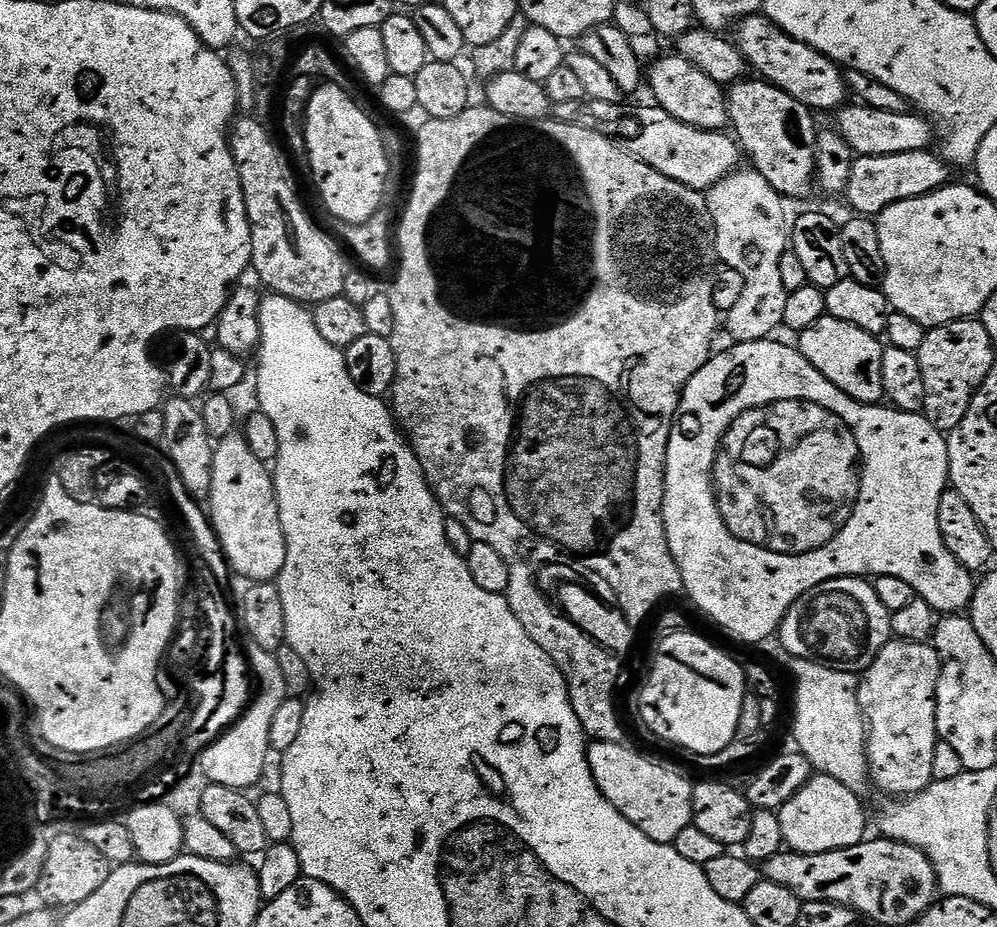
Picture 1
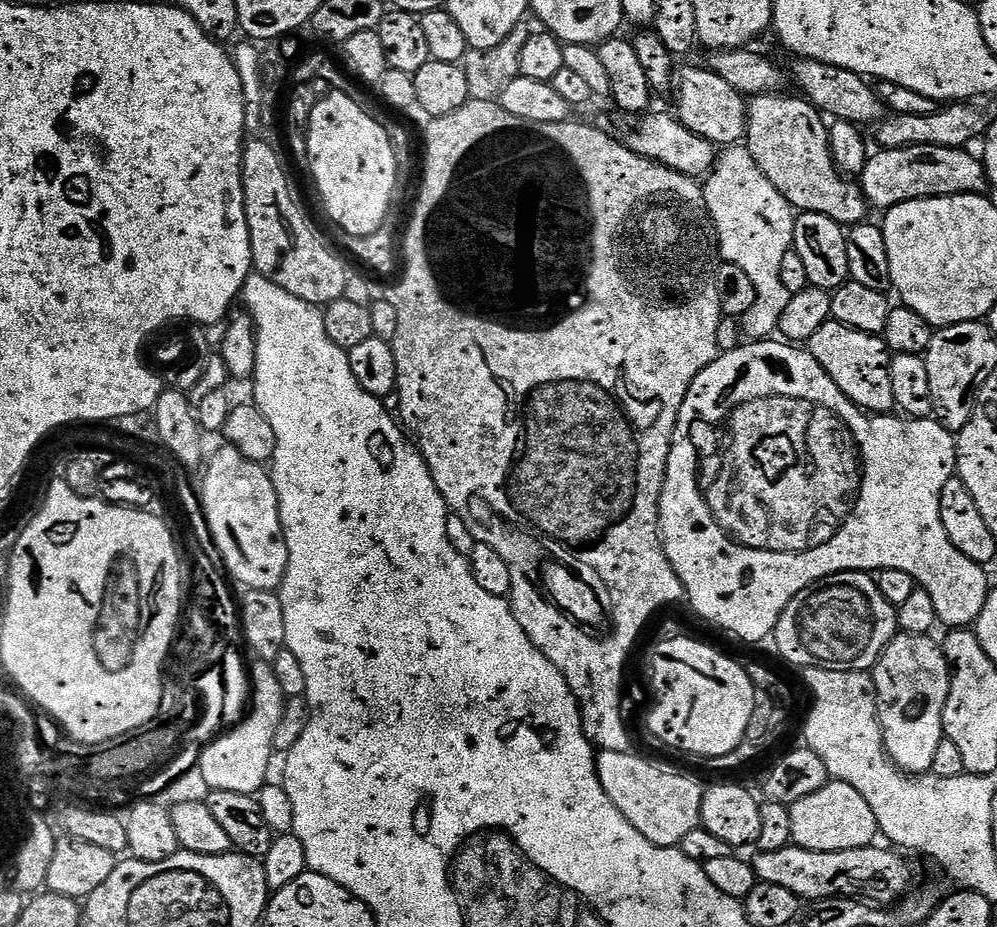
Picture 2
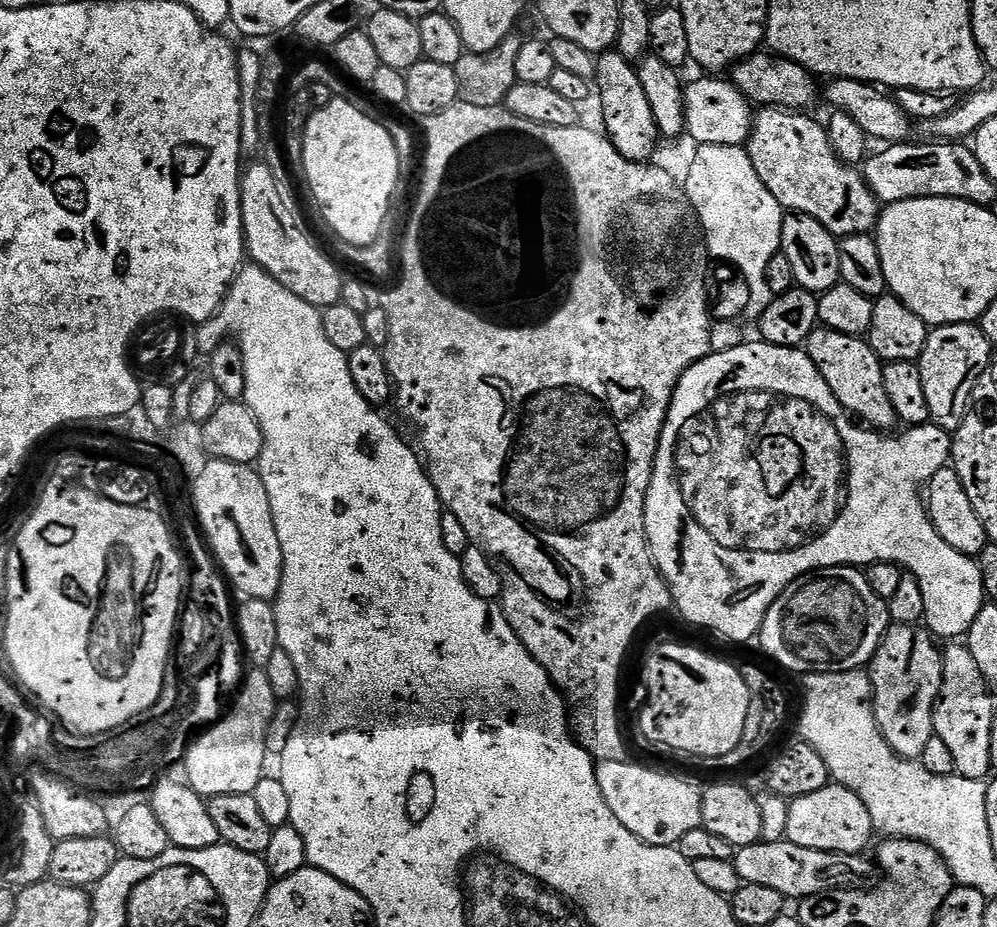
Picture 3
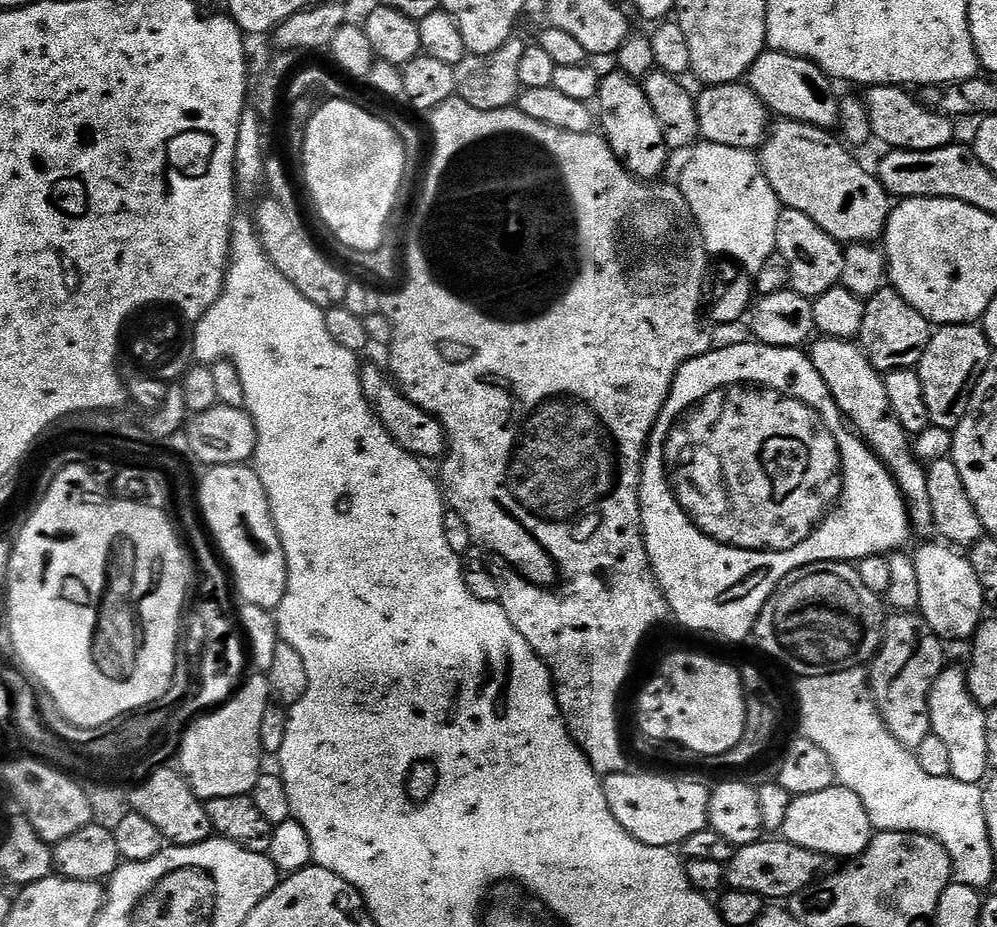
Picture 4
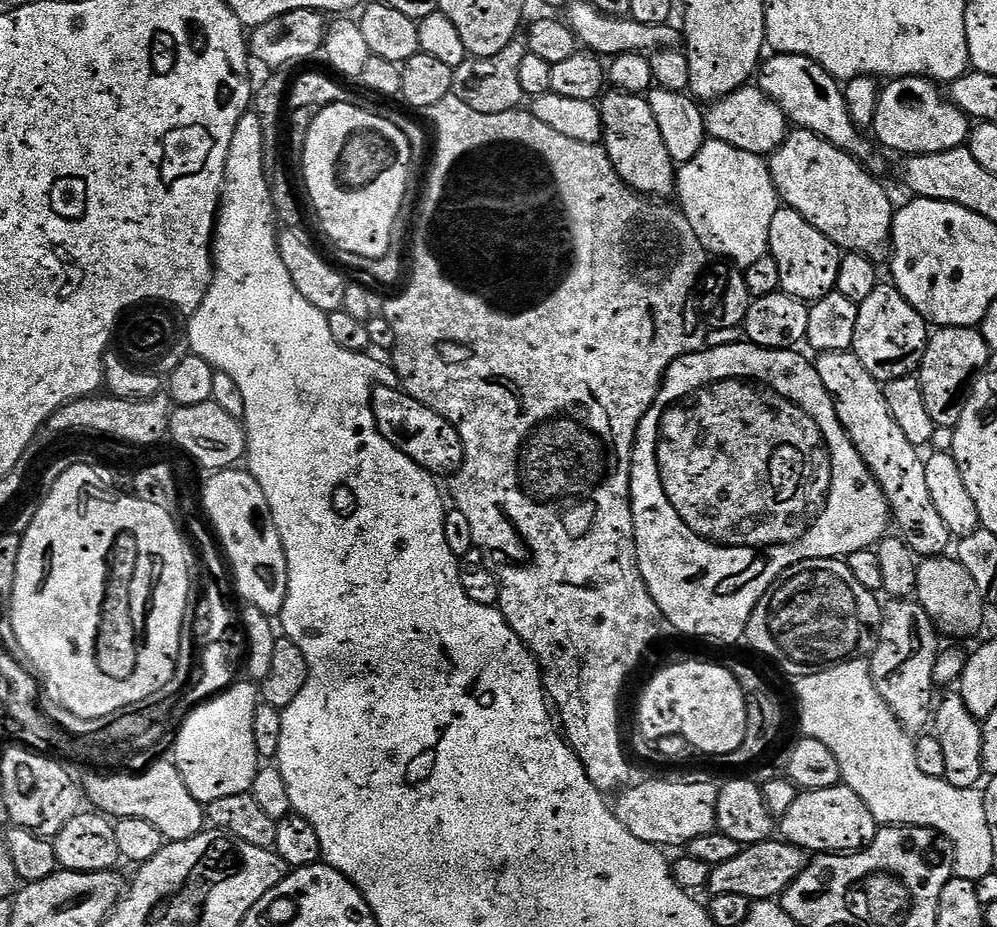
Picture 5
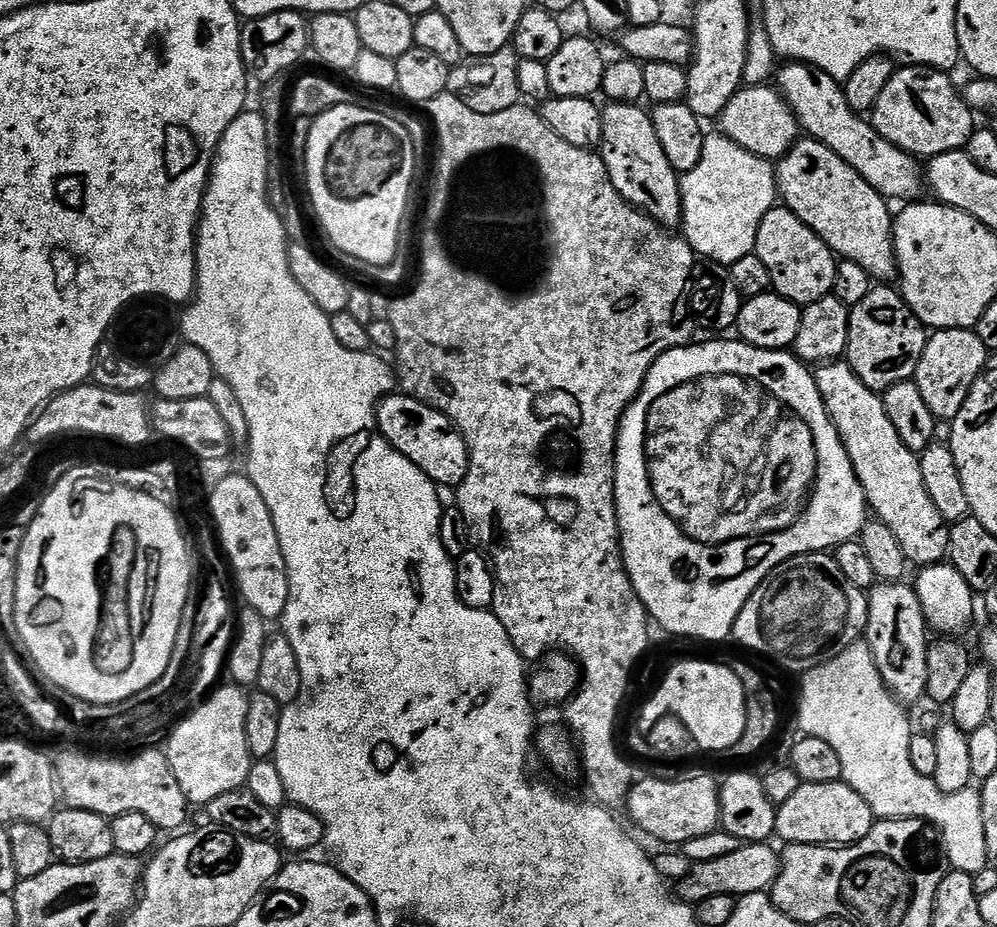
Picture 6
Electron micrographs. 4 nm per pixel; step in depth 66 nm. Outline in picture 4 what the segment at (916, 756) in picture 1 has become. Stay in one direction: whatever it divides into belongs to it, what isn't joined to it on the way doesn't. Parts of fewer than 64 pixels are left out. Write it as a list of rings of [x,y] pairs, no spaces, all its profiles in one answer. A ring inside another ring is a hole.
[[[901,612],[887,617],[880,651],[875,653],[871,661],[870,687],[884,725],[905,748],[915,750],[922,738],[931,733],[928,695],[946,667],[943,647],[945,645],[940,637],[934,634],[934,630],[930,630],[923,616]]]

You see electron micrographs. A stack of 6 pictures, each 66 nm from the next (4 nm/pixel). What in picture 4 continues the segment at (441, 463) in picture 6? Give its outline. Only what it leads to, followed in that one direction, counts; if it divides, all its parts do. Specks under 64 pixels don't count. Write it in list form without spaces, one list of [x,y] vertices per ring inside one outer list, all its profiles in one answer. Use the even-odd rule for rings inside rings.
[[[367,363],[360,370],[362,394],[372,405],[380,424],[395,438],[398,446],[405,448],[411,456],[423,458],[425,461],[432,460],[435,456],[443,457],[448,447],[448,436],[444,433],[444,428],[437,422],[436,417],[406,399],[404,393],[390,379],[389,373],[385,369],[384,372],[378,365]]]

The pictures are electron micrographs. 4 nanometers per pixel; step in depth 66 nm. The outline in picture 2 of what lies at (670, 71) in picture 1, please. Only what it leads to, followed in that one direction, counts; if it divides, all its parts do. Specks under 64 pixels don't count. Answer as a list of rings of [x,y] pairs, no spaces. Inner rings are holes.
[[[707,67],[680,68],[672,73],[670,96],[676,99],[675,115],[680,123],[703,140],[717,146],[732,146],[746,136],[746,100],[734,86],[728,85]]]

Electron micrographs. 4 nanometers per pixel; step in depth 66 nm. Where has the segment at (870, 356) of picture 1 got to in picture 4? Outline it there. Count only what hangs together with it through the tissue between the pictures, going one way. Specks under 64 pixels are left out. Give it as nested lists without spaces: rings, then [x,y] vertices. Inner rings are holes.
[[[820,336],[813,339],[810,344],[810,355],[814,370],[822,374],[838,410],[844,415],[845,421],[854,429],[857,436],[888,465],[893,476],[896,477],[897,484],[900,485],[900,493],[904,495],[904,505],[908,507],[908,519],[912,521],[915,531],[928,538],[934,532],[934,514],[930,510],[930,494],[926,490],[926,478],[928,473],[925,465],[918,459],[913,441],[906,430],[898,422],[898,418],[892,413],[890,398],[886,398],[886,386],[884,378],[880,372],[871,364],[870,358],[859,343],[851,340],[839,340],[829,336]]]

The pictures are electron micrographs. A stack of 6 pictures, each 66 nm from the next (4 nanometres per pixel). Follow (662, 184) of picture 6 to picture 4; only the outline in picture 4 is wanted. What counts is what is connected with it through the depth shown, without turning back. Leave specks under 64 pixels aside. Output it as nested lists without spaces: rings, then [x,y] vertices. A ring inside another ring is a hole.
[[[612,70],[609,76],[601,75],[594,112],[605,142],[624,163],[624,168],[630,175],[645,182],[663,177],[660,175],[668,164],[670,149],[666,146],[666,138],[662,138],[662,126],[658,126],[658,118],[650,107],[650,98],[646,98],[641,81],[630,78],[619,70]]]

